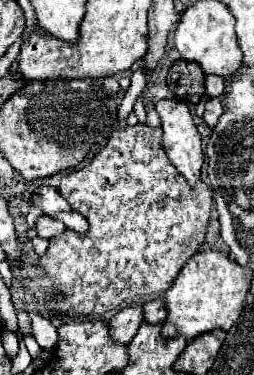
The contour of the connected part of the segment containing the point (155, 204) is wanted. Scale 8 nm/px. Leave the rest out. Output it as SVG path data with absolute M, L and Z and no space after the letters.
M138 123L114 131L106 147L84 169L76 169L62 177L58 189L72 211L88 219L86 233L80 235L66 229L62 235L50 239L46 255L42 255L36 265L54 285L54 295L46 295L46 305L60 315L104 317L138 299L158 297L174 283L178 271L204 243L212 209L212 189L204 181L192 187L176 171L162 147L160 127Z

